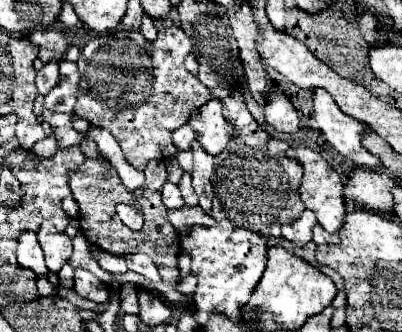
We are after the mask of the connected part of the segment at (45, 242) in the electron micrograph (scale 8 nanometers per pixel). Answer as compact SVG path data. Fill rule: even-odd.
M44 221L36 235L38 235L38 241L44 249L46 267L50 271L58 273L62 269L62 265L66 265L72 255L72 239L66 233L60 233L52 225L52 221Z

